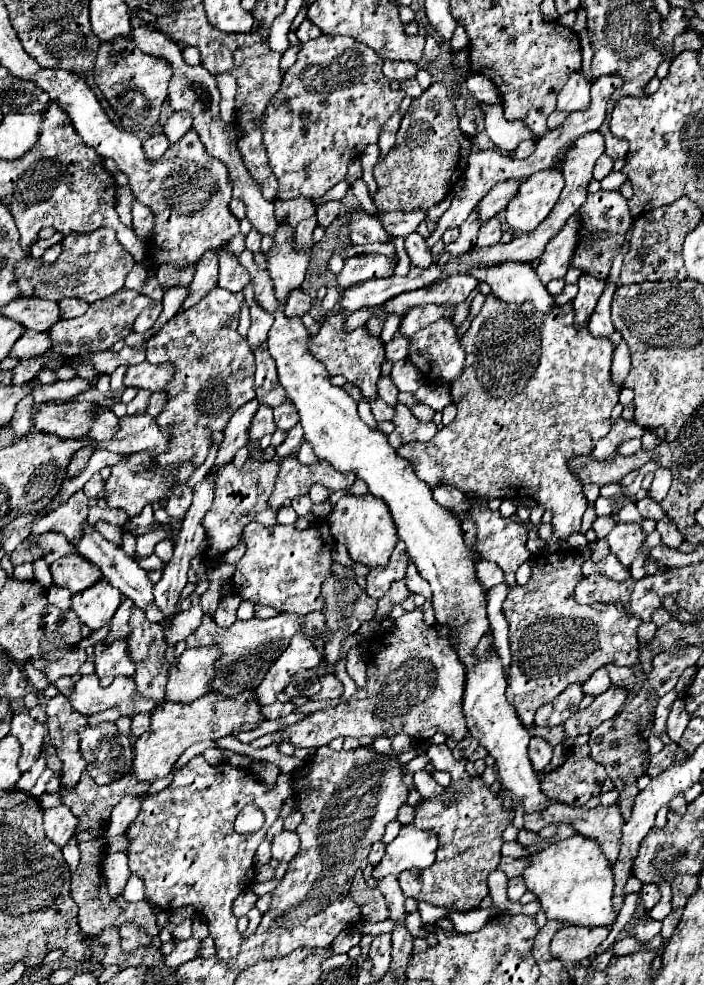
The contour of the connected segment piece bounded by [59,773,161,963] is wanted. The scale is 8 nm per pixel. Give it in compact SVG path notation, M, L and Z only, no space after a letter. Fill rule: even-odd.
M87 773L81 775L81 781L77 783L77 789L61 789L59 795L61 795L61 801L73 811L77 813L79 817L79 825L77 825L77 841L79 841L79 849L81 849L81 863L79 867L75 869L73 873L73 879L71 879L71 893L73 893L73 899L79 907L79 927L81 931L91 937L91 949L93 949L93 957L91 957L91 963L99 963L105 955L105 951L95 943L95 937L97 933L101 933L103 927L119 927L123 925L125 921L133 921L137 923L139 927L143 925L145 933L155 937L159 935L159 927L157 927L157 921L155 921L155 915L151 911L151 905L147 901L139 901L139 903L127 903L123 899L117 899L113 901L107 893L107 883L105 883L105 877L103 877L103 859L107 855L107 841L105 841L105 829L109 825L109 815L113 811L113 807L121 801L121 797L125 795L137 795L137 793L143 793L147 791L149 785L147 783L141 783L137 781L137 777L133 773L127 773L125 777L109 783L109 785L95 785L95 781L91 781L91 777Z

